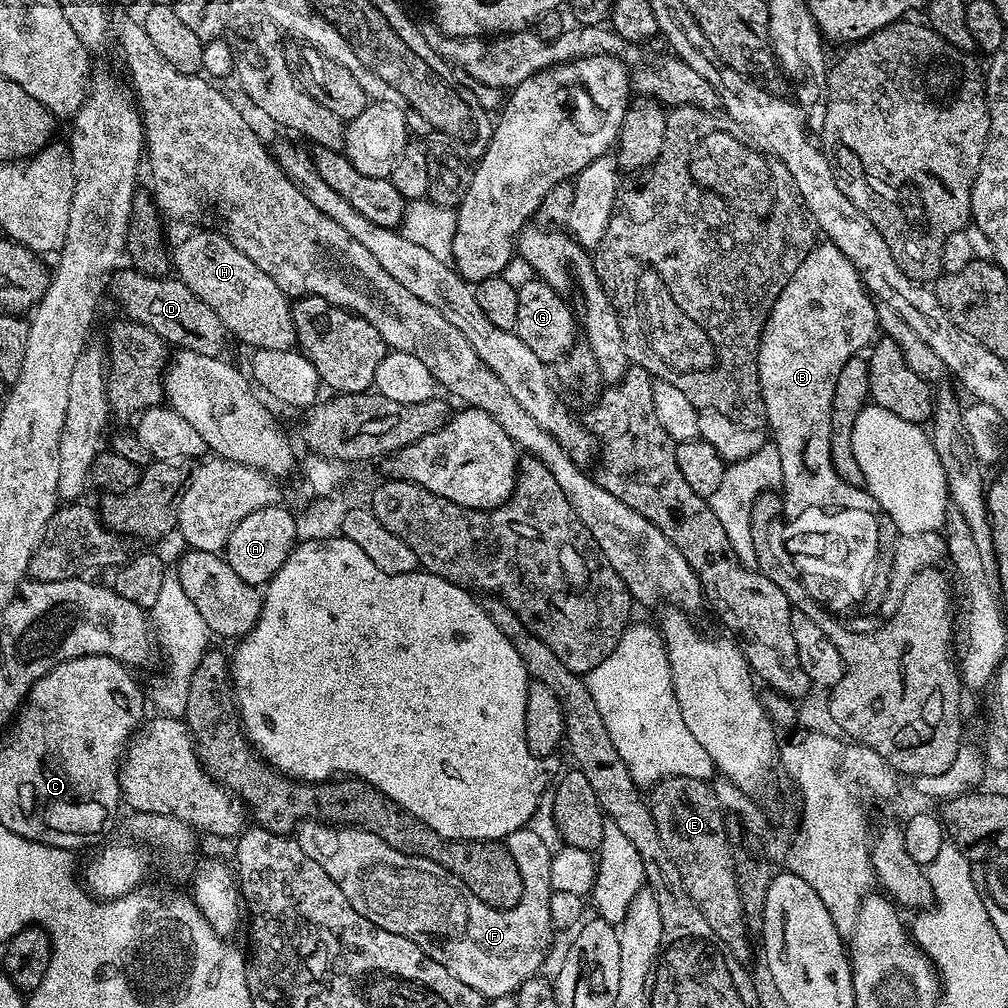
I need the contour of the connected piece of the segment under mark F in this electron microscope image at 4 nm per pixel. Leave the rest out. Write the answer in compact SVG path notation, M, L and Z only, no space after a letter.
M306 820L295 829L294 839L307 856L314 858L314 862L318 862L318 866L330 874L354 910L374 922L374 926L390 930L390 934L410 938L410 942L417 944L431 960L446 966L446 970L450 970L460 982L466 982L466 986L478 990L484 997L511 996L522 986L522 982L543 969L540 967L548 956L548 947L554 935L550 918L550 898L553 894L551 860L554 852L542 842L542 838L538 838L538 834L534 834L531 826L520 828L510 837L510 851L524 879L524 893L512 908L502 909L486 906L486 902L477 898L453 869L444 868L426 858L407 856L405 852L394 850L394 846L382 842L382 838L363 832L361 828L335 828L327 822Z

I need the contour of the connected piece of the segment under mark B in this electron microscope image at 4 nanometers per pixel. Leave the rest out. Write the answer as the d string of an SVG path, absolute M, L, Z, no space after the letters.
M831 242L817 243L812 253L802 262L802 266L798 266L798 270L794 270L794 274L790 278L790 282L786 282L786 286L778 294L778 298L774 302L774 306L770 310L770 314L764 320L764 332L761 334L760 349L757 354L758 374L760 375L761 394L766 406L766 414L768 415L767 427L772 428L771 439L776 445L776 449L780 454L782 462L782 497L783 511L788 514L799 512L800 509L806 507L818 507L831 511L838 510L870 510L876 512L878 505L868 489L859 483L851 484L848 480L843 480L836 473L836 464L832 461L832 416L834 420L834 384L838 382L838 374L842 374L842 366L846 366L846 362L850 357L863 353L877 339L878 325L876 323L876 304L874 300L868 297L869 289L866 287L865 281L862 279L856 267L846 258L846 254L842 254L842 250L838 250L838 246L834 246Z

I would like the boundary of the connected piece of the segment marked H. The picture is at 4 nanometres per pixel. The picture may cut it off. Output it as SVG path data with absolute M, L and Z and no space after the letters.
M196 232L193 236L185 235L180 245L174 248L174 272L189 290L211 310L225 329L232 332L252 350L288 350L297 347L296 327L292 321L292 304L284 291L257 264L250 262L242 250L238 250L227 235L216 232Z

